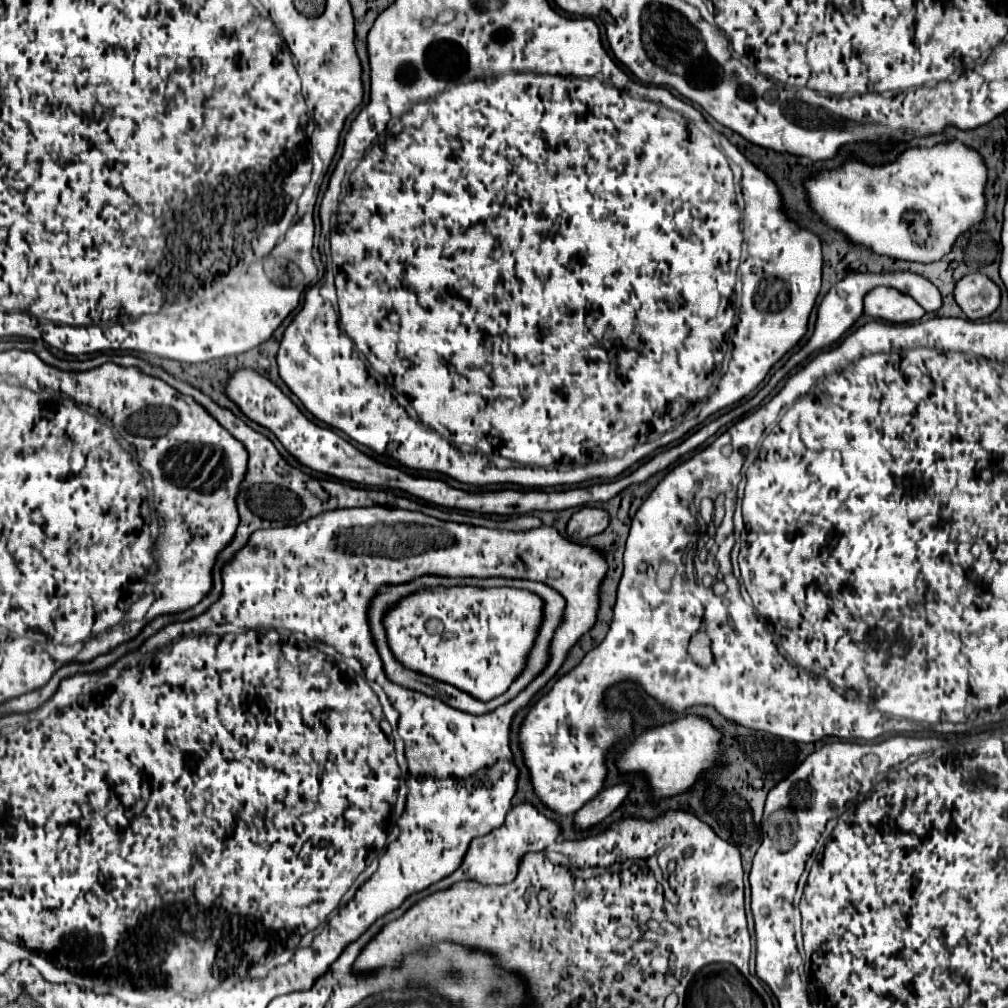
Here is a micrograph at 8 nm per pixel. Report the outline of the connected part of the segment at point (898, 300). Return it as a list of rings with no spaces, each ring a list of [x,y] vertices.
[[[876,286],[864,298],[864,312],[872,318],[880,318],[894,324],[918,322],[924,316],[924,310],[908,294],[902,294],[894,288]]]

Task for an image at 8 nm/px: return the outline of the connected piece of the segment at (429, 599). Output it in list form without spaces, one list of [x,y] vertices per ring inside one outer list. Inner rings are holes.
[[[434,588],[434,592],[418,592],[418,596],[402,600],[386,616],[386,632],[390,632],[394,656],[406,668],[454,684],[478,700],[492,700],[500,692],[506,692],[522,670],[522,660],[526,660],[526,652],[530,652],[530,644],[538,632],[540,612],[542,600],[526,590]],[[432,618],[442,622],[442,632],[430,634],[426,630],[426,622]]]

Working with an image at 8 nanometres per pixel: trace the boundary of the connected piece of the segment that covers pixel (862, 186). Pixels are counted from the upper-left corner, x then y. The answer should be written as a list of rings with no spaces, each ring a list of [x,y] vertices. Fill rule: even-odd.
[[[958,140],[948,144],[936,144],[934,148],[912,148],[904,152],[896,162],[886,166],[866,166],[858,160],[846,160],[840,170],[820,172],[818,176],[806,180],[806,190],[812,208],[820,214],[822,222],[844,232],[854,244],[862,244],[876,254],[884,254],[898,260],[916,260],[922,264],[940,260],[958,238],[958,232],[966,232],[970,224],[978,224],[984,216],[984,186],[986,186],[986,166],[978,152],[958,144]],[[906,214],[926,214],[928,240],[914,240],[910,232],[910,222]]]

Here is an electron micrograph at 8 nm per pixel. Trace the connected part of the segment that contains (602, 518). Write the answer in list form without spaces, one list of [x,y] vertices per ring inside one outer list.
[[[582,508],[572,514],[566,524],[566,532],[572,538],[590,538],[604,532],[608,526],[608,514],[598,508]]]

